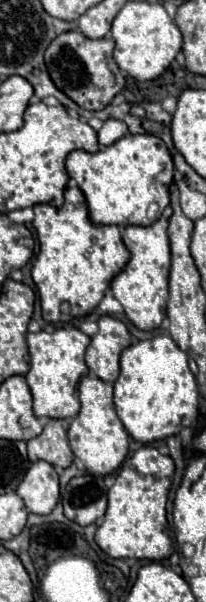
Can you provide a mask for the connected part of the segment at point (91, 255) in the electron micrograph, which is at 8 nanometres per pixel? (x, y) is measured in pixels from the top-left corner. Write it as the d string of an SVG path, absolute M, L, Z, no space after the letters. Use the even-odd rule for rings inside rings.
M79 188L65 190L65 202L55 208L51 204L35 204L33 226L39 238L39 254L33 262L33 282L39 292L42 316L47 322L61 320L61 302L71 304L71 318L83 318L97 308L111 278L129 262L129 252L121 240L119 226L95 226L89 220L85 196Z

